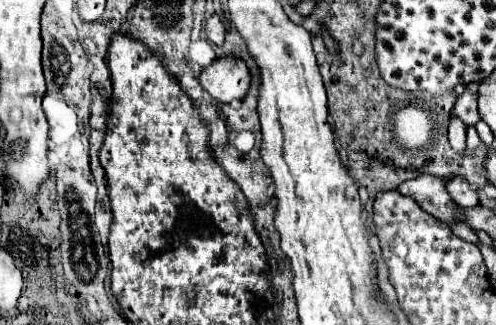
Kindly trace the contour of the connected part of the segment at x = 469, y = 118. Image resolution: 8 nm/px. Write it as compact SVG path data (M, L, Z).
M466 89L466 91L458 97L458 101L456 101L454 109L452 109L452 117L462 119L462 123L464 123L466 127L470 127L470 125L474 125L476 121L480 121L478 107L476 107L476 93L474 93L474 91Z

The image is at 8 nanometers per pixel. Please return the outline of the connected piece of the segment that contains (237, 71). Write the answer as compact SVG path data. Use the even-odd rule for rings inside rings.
M218 57L212 65L202 69L198 81L216 101L230 103L232 99L242 99L246 95L250 73L244 61L236 57Z

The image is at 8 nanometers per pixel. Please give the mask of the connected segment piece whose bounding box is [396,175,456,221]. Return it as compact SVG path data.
M420 175L412 181L404 181L396 187L396 191L400 191L400 195L404 197L412 197L416 199L416 203L420 203L420 207L434 215L440 221L454 221L454 211L456 211L456 203L450 199L446 187L444 187L444 179L436 179L432 175Z

